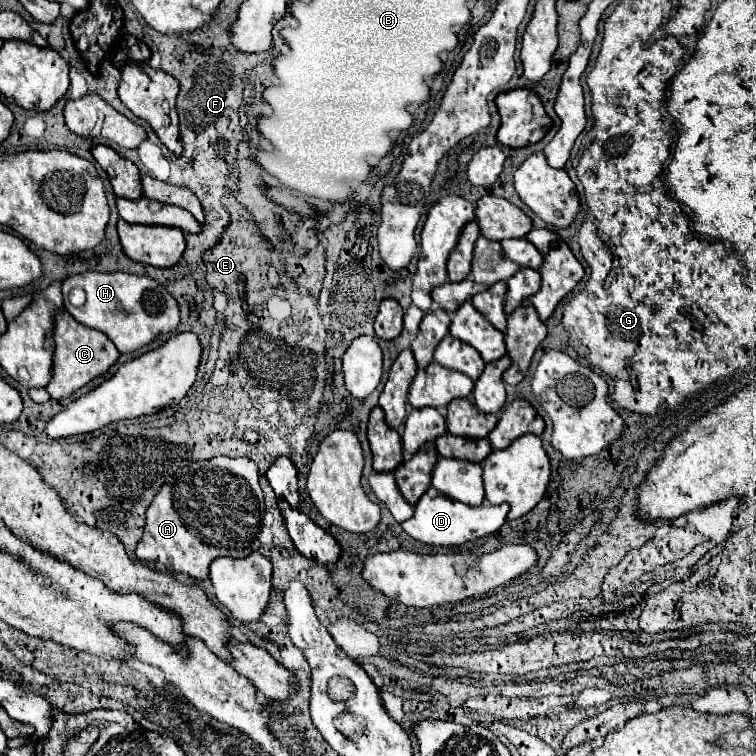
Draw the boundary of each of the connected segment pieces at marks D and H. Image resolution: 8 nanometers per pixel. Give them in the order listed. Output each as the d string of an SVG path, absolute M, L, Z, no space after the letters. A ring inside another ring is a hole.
M430 487L420 501L414 507L414 515L402 523L402 529L416 541L426 543L426 545L462 545L468 541L474 541L478 537L486 537L494 533L496 529L502 527L506 521L508 505L480 505L480 507L470 507L464 503L458 503L450 497L444 497L440 491Z
M86 271L62 281L64 309L82 325L102 331L112 339L120 353L132 353L152 343L158 335L170 333L180 323L180 309L174 297L154 279L124 271L96 273Z

